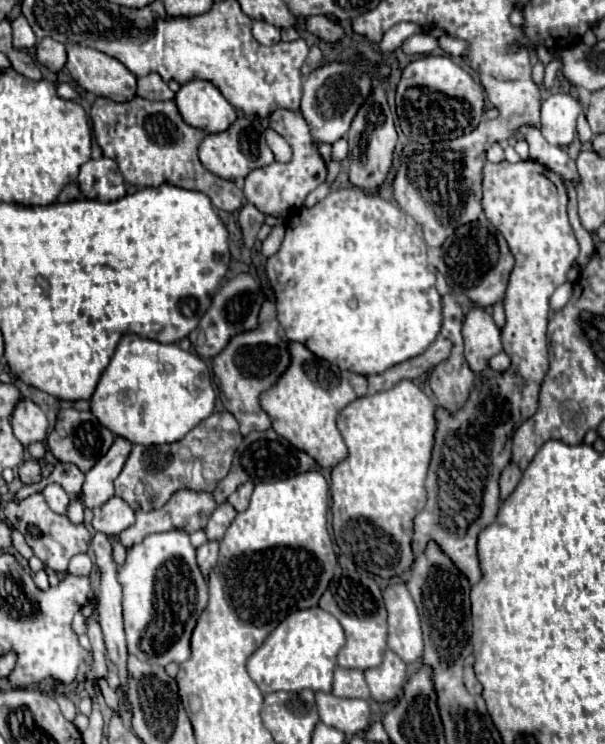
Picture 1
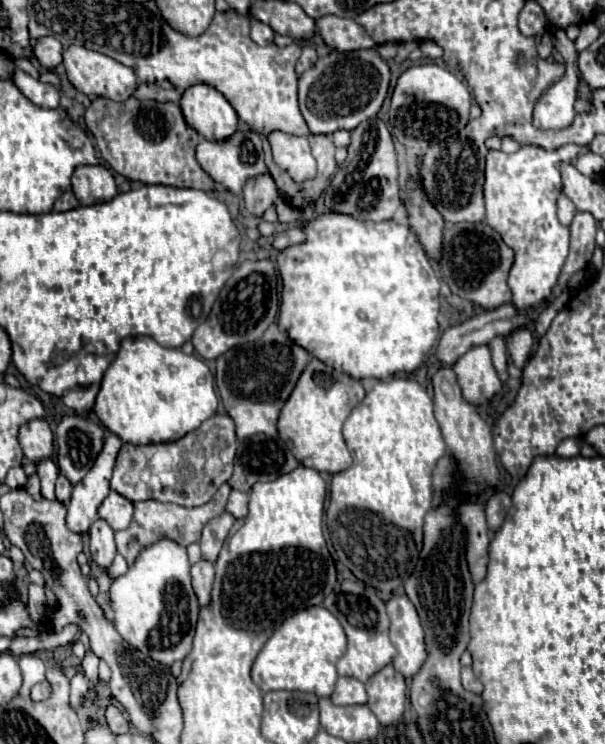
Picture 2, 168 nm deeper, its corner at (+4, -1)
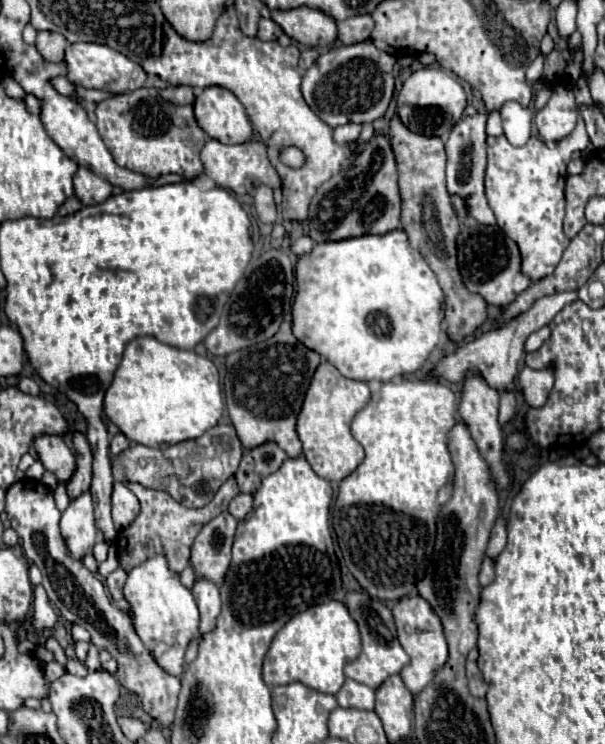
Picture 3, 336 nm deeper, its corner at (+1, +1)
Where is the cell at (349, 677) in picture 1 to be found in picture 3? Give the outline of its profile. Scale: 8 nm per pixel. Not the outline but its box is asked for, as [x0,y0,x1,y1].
[335,680,375,710]

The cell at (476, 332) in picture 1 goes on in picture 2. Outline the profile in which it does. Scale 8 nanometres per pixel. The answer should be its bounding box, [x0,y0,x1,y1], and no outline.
[454,344,502,404]

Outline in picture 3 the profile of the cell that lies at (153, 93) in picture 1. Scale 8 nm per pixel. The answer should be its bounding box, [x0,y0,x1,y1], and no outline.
[161,86,195,104]

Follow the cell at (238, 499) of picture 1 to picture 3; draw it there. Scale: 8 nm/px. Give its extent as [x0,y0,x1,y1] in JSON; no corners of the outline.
[229,494,253,520]

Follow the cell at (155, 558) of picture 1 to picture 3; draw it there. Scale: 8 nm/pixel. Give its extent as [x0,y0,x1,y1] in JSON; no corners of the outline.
[123,556,199,676]

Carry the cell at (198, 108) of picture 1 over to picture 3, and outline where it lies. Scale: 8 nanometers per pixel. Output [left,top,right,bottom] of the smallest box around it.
[195,88,253,144]

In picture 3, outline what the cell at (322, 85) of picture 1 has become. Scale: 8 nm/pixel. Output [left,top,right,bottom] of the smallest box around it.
[303,40,395,128]

